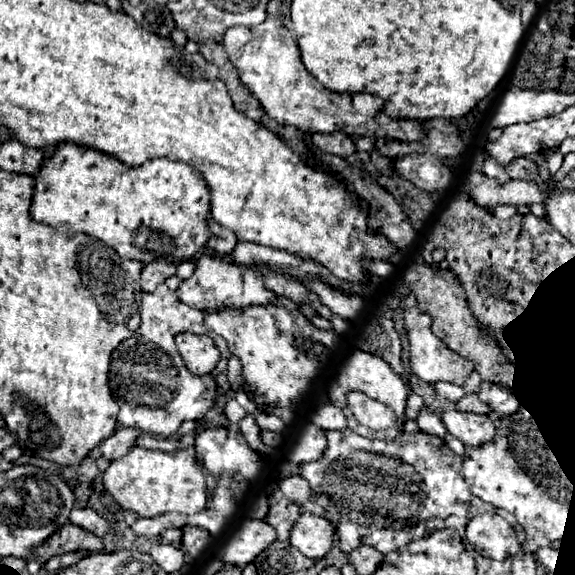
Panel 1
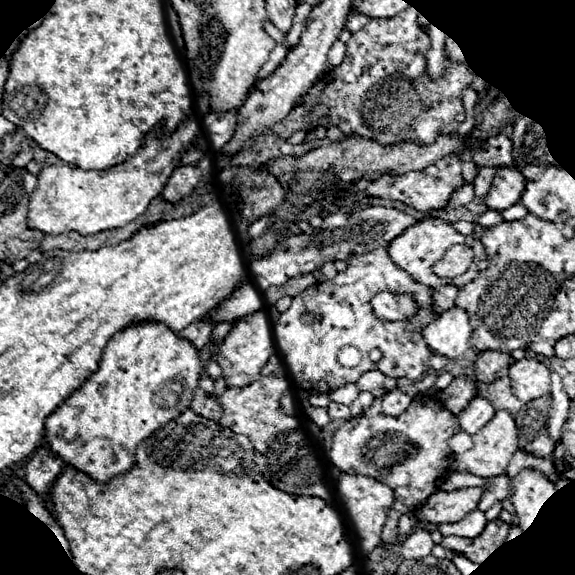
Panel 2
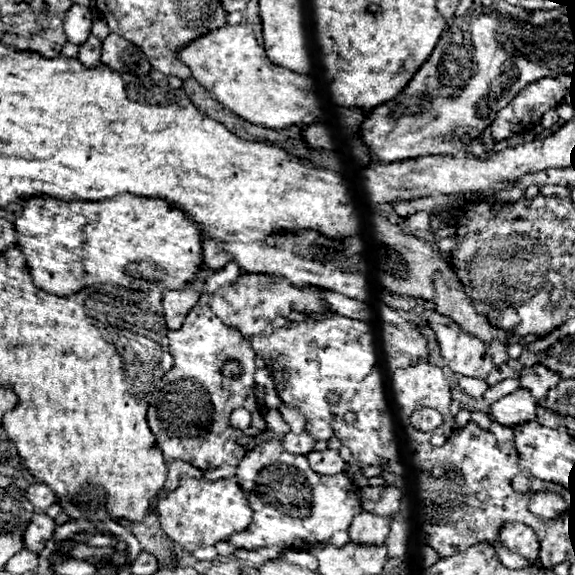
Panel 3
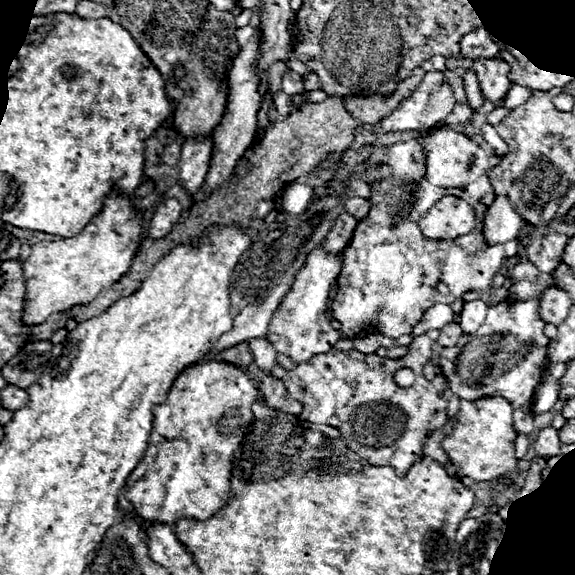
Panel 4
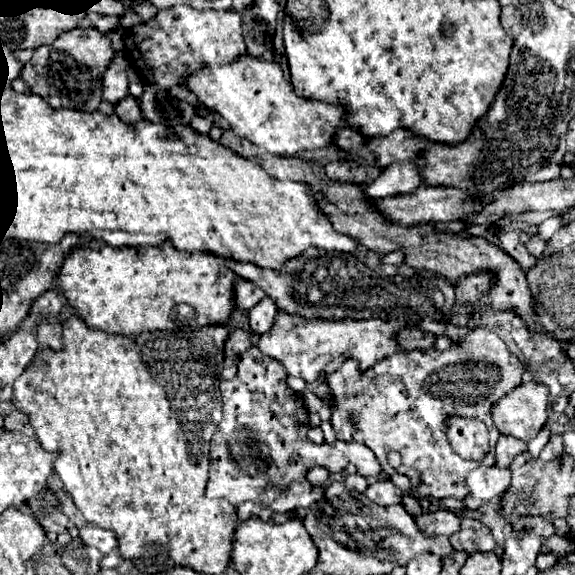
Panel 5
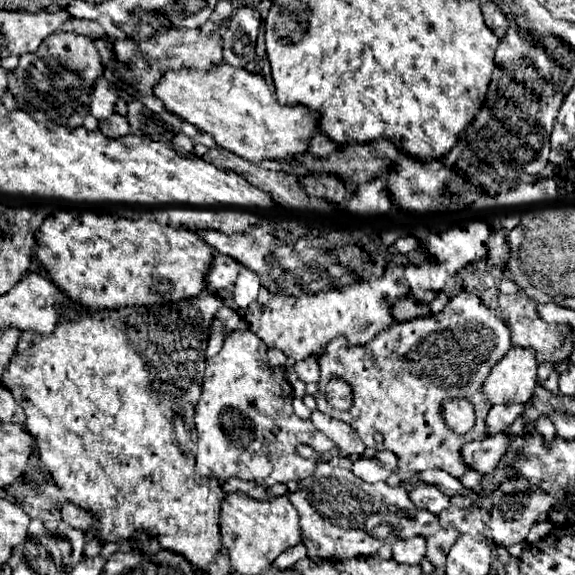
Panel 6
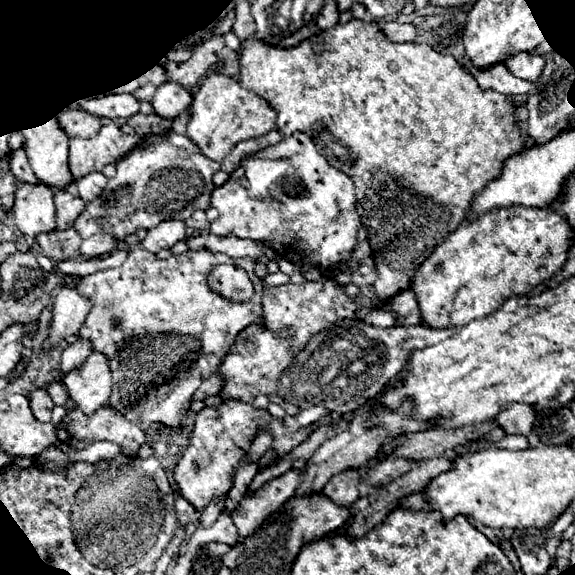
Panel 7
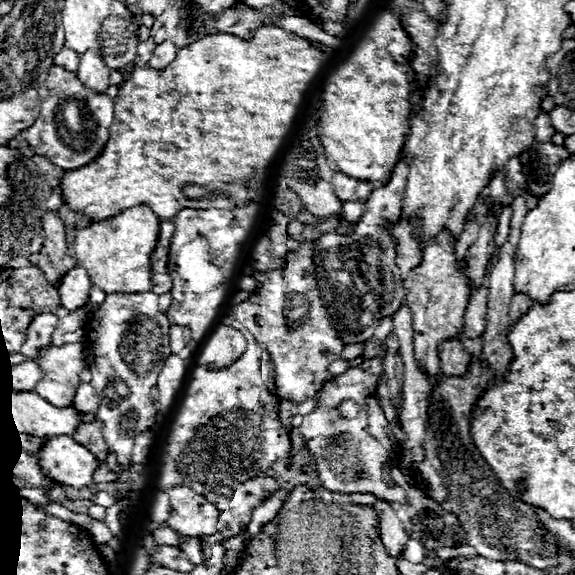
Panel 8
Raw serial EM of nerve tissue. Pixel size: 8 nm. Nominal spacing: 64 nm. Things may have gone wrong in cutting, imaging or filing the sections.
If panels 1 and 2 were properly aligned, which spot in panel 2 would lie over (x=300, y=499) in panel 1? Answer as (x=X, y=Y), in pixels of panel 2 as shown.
(x=493, y=368)

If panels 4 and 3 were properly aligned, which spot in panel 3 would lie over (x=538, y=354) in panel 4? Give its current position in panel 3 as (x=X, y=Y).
(x=309, y=537)

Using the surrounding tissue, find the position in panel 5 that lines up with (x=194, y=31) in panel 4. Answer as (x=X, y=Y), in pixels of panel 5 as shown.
(x=533, y=124)

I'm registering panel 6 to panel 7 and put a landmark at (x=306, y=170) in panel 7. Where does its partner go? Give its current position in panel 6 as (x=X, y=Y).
(x=219, y=441)

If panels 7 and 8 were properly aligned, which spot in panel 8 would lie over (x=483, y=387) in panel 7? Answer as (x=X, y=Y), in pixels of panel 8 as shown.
(x=466, y=190)

